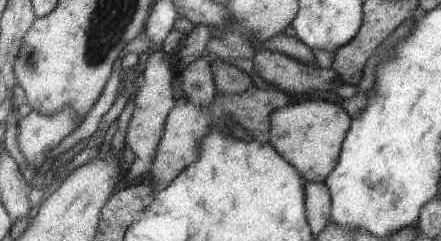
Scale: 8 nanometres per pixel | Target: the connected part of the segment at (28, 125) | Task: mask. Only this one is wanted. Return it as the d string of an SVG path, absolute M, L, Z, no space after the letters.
M69 106L53 116L34 109L21 113L16 141L31 166L40 168L48 154L79 126L75 112Z

